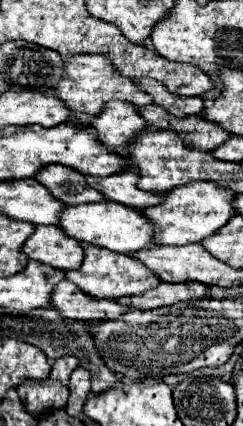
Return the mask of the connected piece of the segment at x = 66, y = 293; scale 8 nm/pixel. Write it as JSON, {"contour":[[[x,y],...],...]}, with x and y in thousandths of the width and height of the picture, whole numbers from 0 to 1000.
{"contour":[[[280,657],[230,667],[206,695],[206,714],[263,746],[337,756],[477,751],[527,732],[527,723],[494,718],[477,704],[395,704],[379,695],[354,695],[313,676],[313,667],[280,667]]]}

